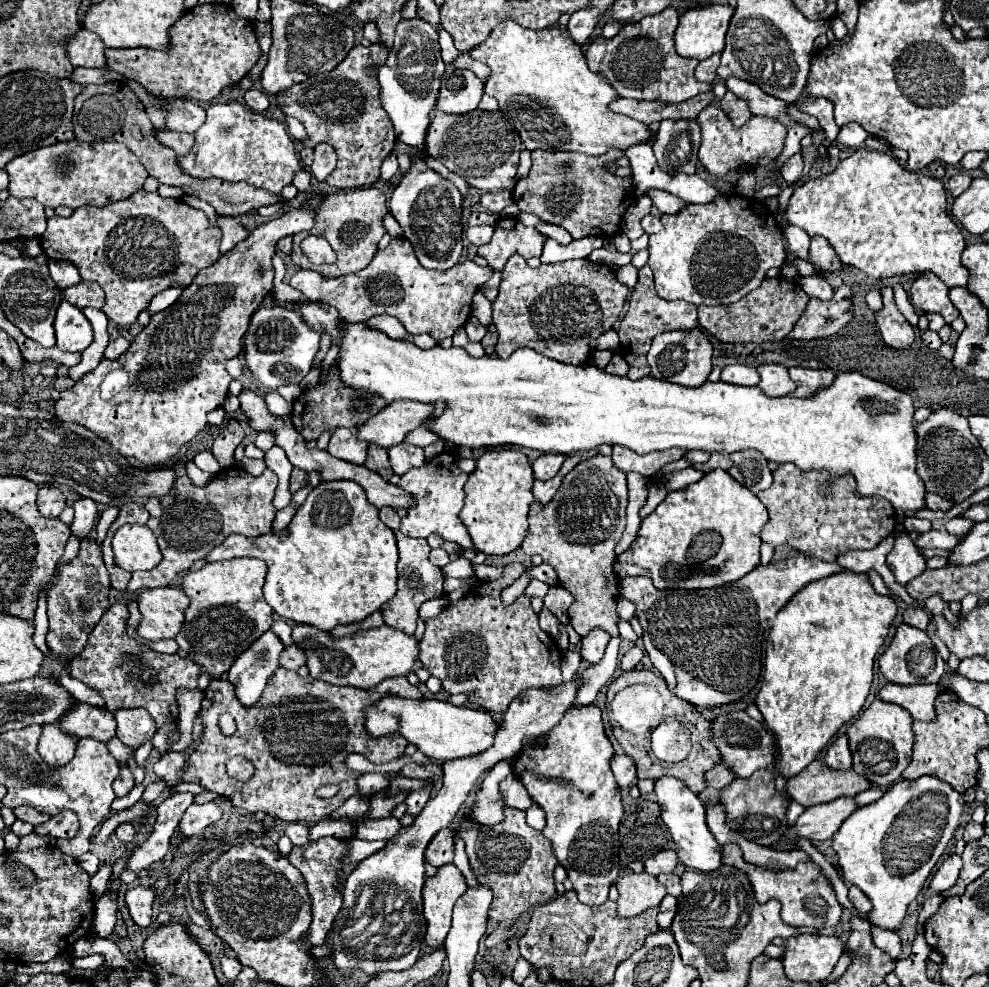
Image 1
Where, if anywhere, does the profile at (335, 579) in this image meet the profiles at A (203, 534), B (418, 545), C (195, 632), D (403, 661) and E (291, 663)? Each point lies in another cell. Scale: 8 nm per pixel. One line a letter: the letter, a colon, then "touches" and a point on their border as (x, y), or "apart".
A: touches (233, 534)
B: touches (397, 556)
C: touches (265, 575)
D: touches (313, 626)
E: apart

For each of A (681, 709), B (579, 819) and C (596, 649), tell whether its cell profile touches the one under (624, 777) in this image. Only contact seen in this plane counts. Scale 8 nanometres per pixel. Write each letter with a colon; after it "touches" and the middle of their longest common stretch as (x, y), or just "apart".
A: touches (632, 761)
B: touches (613, 774)
C: apart

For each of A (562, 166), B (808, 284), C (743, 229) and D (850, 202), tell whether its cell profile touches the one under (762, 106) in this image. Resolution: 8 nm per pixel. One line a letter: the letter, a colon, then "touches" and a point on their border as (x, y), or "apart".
A: apart
B: apart
C: apart
D: apart

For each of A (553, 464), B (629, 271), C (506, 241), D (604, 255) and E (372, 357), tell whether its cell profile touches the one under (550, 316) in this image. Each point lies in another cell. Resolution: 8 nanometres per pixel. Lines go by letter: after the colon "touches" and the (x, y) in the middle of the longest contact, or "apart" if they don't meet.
A: apart
B: touches (620, 281)
C: touches (512, 255)
D: touches (598, 263)
E: touches (540, 354)

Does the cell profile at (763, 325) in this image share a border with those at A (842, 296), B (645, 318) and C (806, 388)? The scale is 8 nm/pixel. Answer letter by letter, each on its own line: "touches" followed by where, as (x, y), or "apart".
A: touches (798, 319)
B: touches (697, 317)
C: apart

